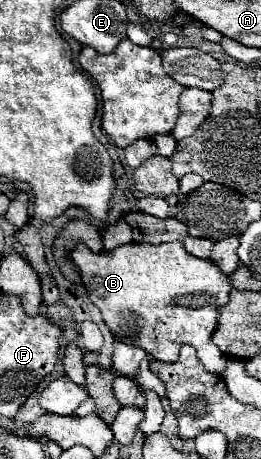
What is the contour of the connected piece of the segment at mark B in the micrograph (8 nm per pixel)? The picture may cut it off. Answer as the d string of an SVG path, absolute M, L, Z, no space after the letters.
M181 241L171 243L127 243L119 245L111 251L93 253L85 243L77 243L71 251L71 259L79 267L83 287L91 299L91 303L101 311L105 325L109 331L127 345L137 345L145 349L153 359L175 363L179 357L179 347L189 343L197 349L197 356L211 373L221 375L225 371L225 355L219 351L215 343L211 343L211 335L217 329L219 307L227 305L229 291L233 289L229 275L225 275L215 263L209 259L197 259L187 253Z

